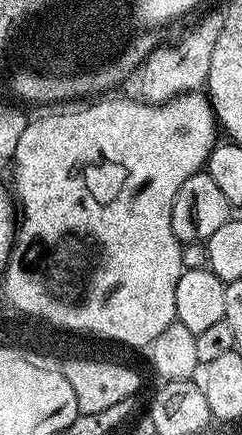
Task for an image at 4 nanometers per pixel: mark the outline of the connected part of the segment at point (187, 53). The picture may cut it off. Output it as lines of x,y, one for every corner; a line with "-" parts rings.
202,22
191,34
186,34
175,46
158,46
149,51
136,73
138,90
151,104
167,102
180,94
188,94
205,87
208,68
212,64
212,48
216,48
218,31
215,23

